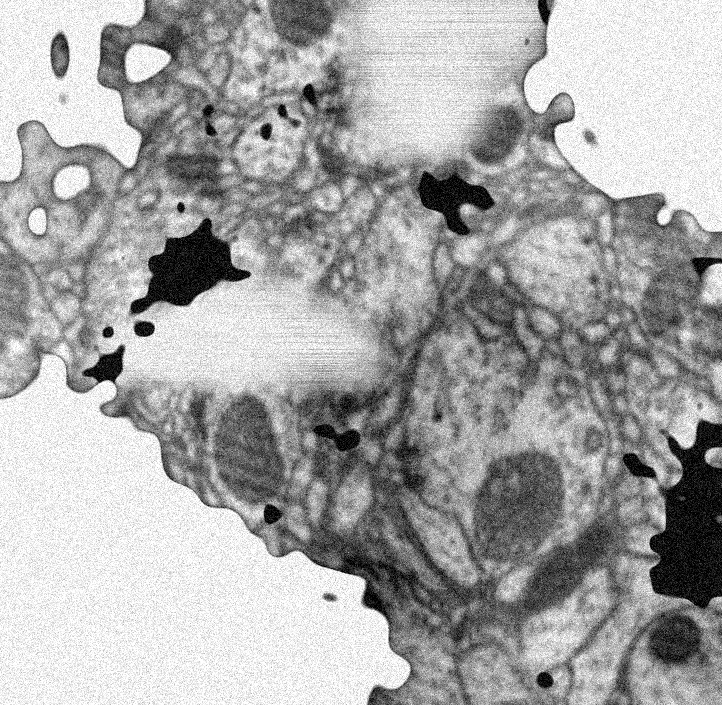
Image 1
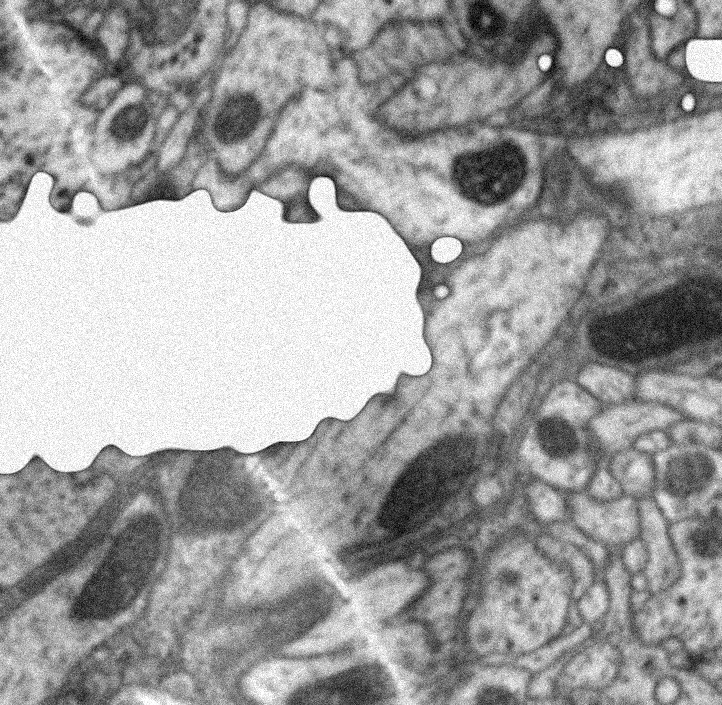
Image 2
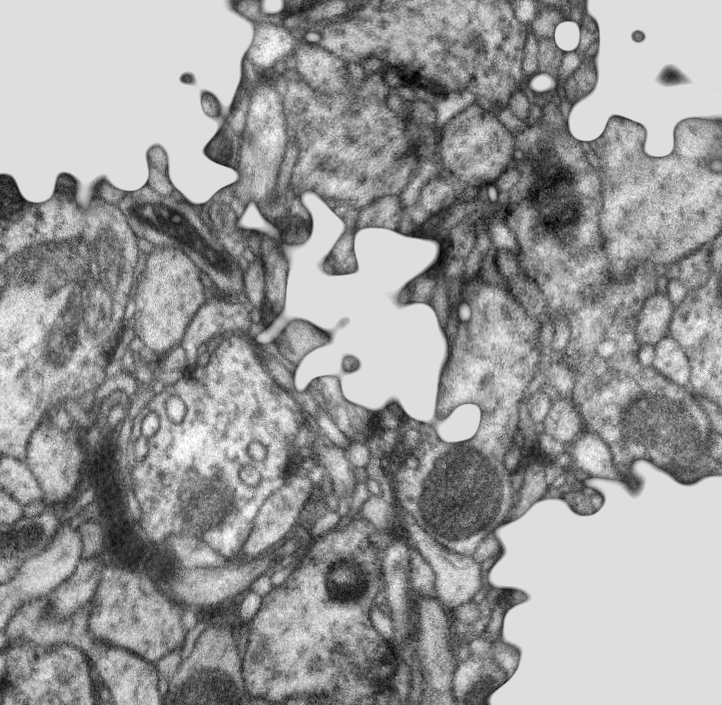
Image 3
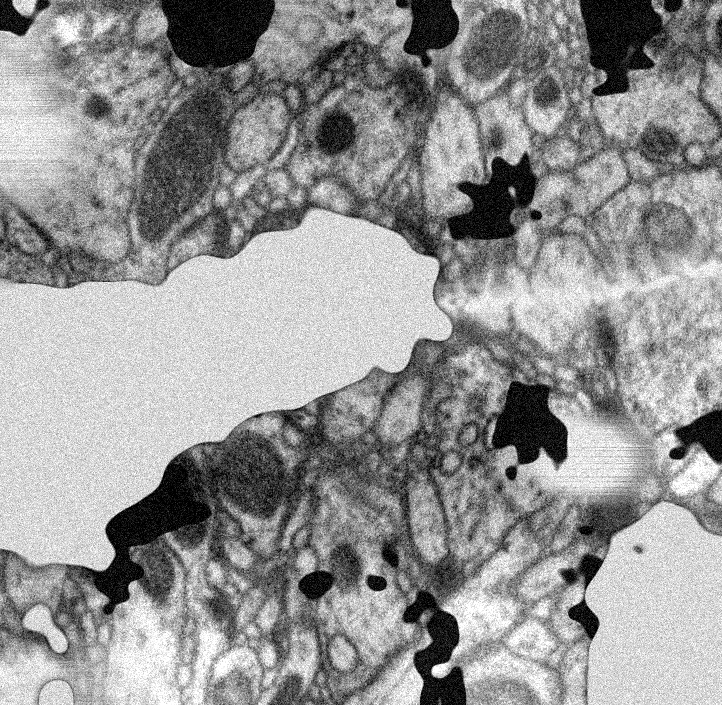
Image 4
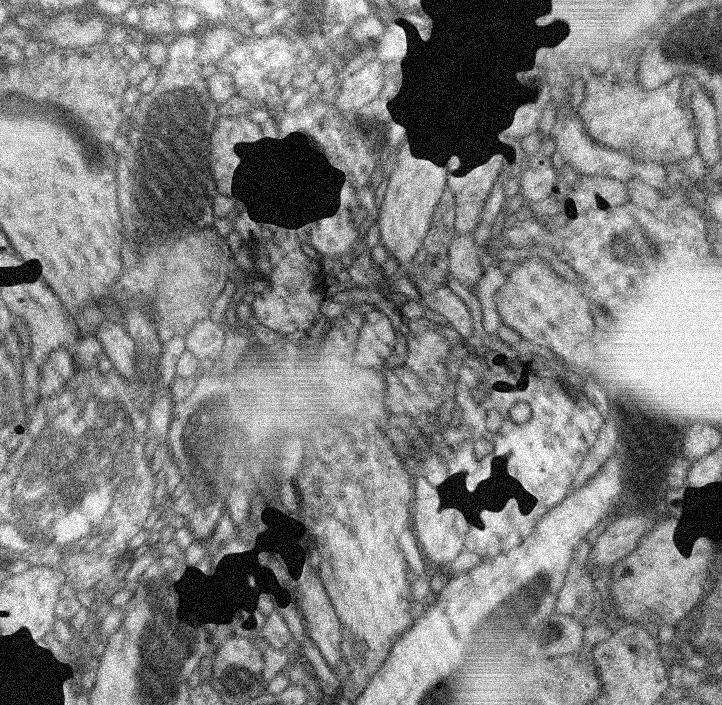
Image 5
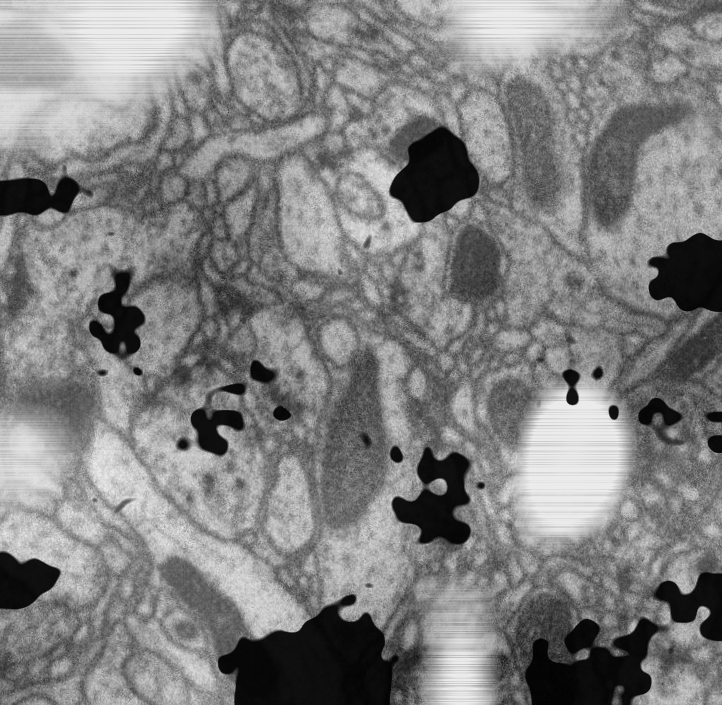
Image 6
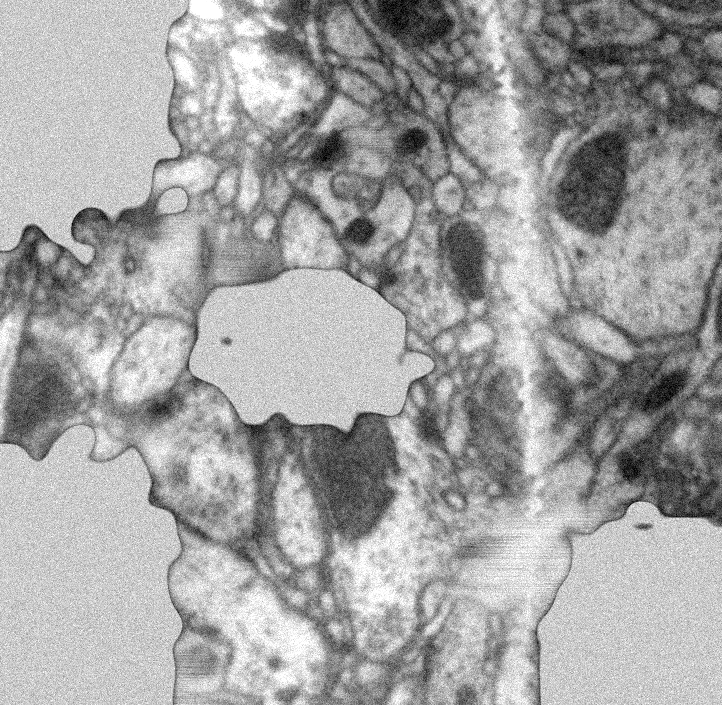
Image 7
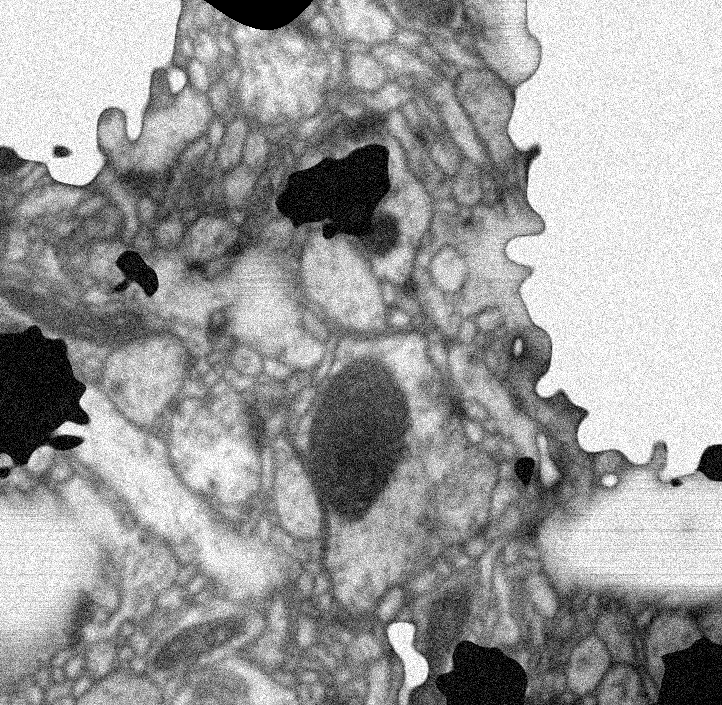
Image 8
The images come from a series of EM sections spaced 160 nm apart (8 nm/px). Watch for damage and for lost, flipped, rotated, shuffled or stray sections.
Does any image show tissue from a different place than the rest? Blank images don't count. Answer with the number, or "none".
2

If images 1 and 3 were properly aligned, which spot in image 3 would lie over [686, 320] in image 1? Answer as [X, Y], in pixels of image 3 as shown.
[70, 336]

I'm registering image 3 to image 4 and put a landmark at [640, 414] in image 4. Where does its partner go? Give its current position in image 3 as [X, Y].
[82, 422]

